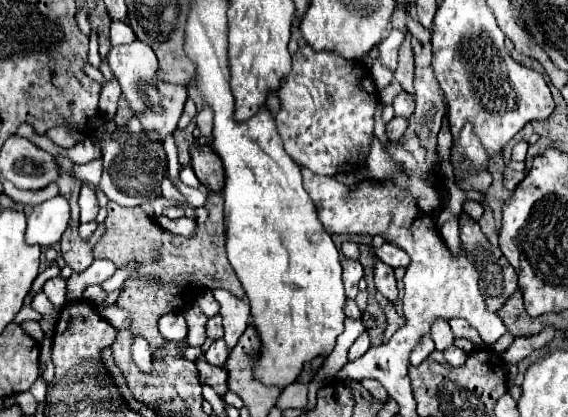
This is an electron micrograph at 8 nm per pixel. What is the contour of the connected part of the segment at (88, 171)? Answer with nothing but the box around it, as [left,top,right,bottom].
[70,158,102,184]

